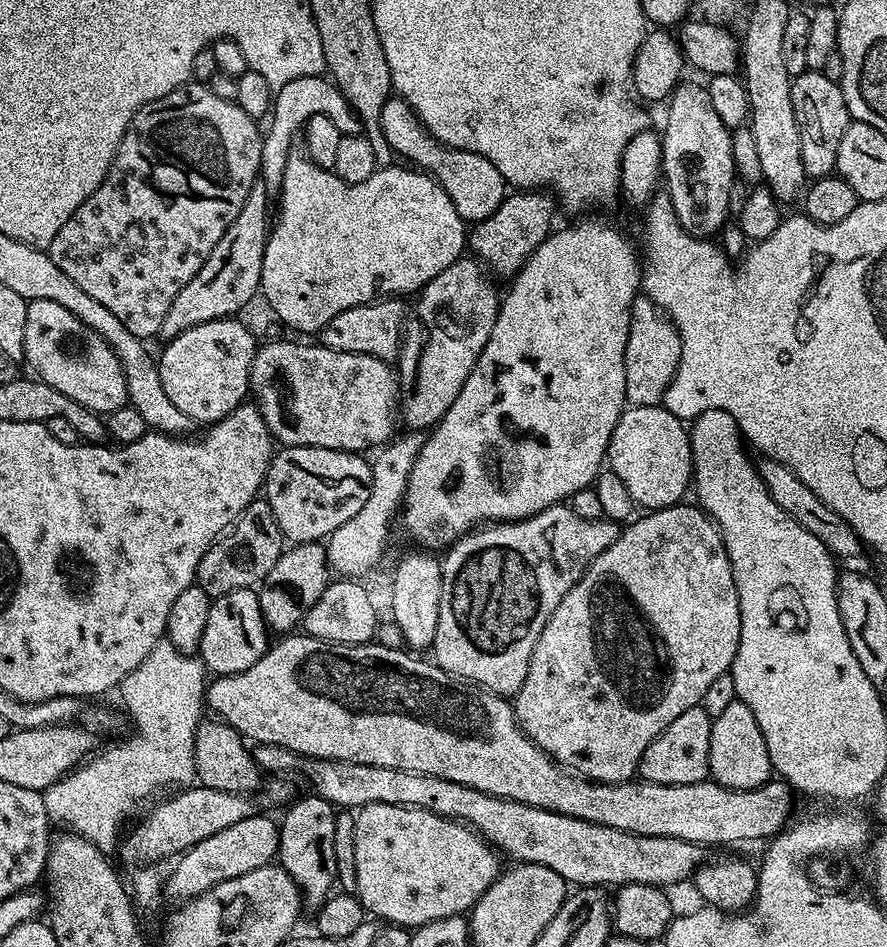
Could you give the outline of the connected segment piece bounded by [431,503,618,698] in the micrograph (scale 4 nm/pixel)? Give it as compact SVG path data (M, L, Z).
M563 503L525 520L481 526L460 537L442 556L440 573L444 581L438 610L438 634L431 647L431 651L436 652L434 663L461 682L475 684L497 696L515 697L526 678L534 646L558 602L566 598L592 560L616 541L617 535L618 528L613 521L603 518L587 520Z

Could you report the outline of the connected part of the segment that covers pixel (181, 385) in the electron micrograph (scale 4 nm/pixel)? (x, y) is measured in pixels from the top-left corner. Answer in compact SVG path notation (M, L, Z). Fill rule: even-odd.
M240 318L194 326L163 347L164 353L158 356L162 390L166 390L170 402L197 425L211 426L249 399L258 340Z

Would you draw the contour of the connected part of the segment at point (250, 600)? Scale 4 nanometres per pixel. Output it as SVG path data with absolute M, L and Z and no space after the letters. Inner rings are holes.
M251 588L232 592L228 597L215 597L210 606L210 618L206 618L206 630L202 630L199 659L205 669L216 676L229 676L250 670L258 658L270 647L270 629L264 621L259 595Z

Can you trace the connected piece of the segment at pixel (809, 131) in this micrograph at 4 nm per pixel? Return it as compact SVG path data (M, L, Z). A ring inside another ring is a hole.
M805 70L792 82L792 101L794 118L798 122L802 142L802 166L808 178L831 176L836 172L838 142L846 134L850 123L844 91L839 83L830 81L822 70Z

